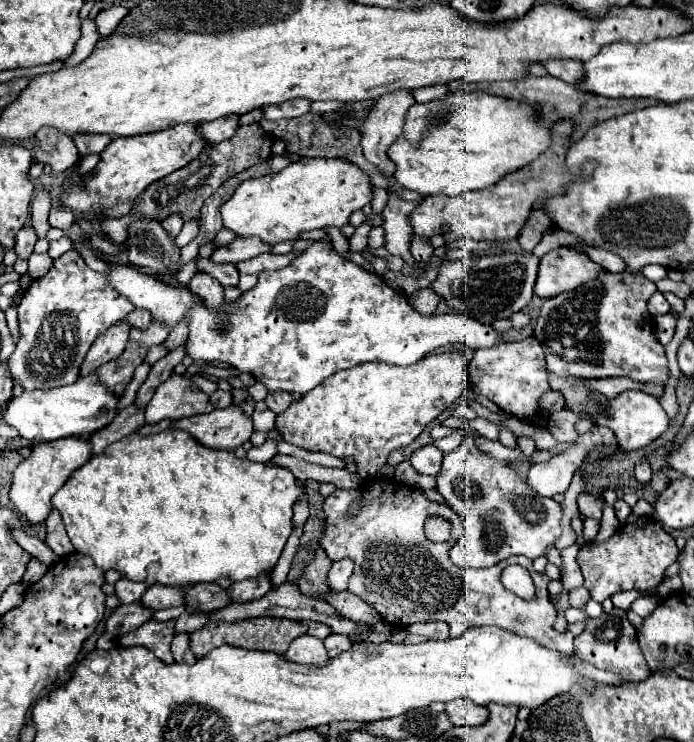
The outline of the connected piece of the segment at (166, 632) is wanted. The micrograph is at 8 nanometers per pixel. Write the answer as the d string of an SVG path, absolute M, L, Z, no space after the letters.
M148 620L148 624L142 624L136 632L128 632L120 636L120 646L146 646L152 650L162 662L172 664L174 656L170 652L170 642L174 638L174 620L168 622L156 622Z

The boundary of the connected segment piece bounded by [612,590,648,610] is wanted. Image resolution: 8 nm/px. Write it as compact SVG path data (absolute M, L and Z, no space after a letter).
M640 590L618 592L618 594L612 596L612 602L614 602L614 606L618 606L618 608L622 608L622 610L628 610L630 604L632 604L636 598L640 598L640 596L648 596L648 594L644 594L644 592L640 592Z

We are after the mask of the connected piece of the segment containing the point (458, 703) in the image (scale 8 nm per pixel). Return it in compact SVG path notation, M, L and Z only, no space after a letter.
M452 700L446 704L446 712L450 714L450 720L454 726L482 726L488 720L488 708L472 704L470 700Z

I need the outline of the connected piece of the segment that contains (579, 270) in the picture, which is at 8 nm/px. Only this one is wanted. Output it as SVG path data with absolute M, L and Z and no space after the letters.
M556 248L542 256L534 292L540 298L552 298L566 290L594 280L604 268L574 248Z

